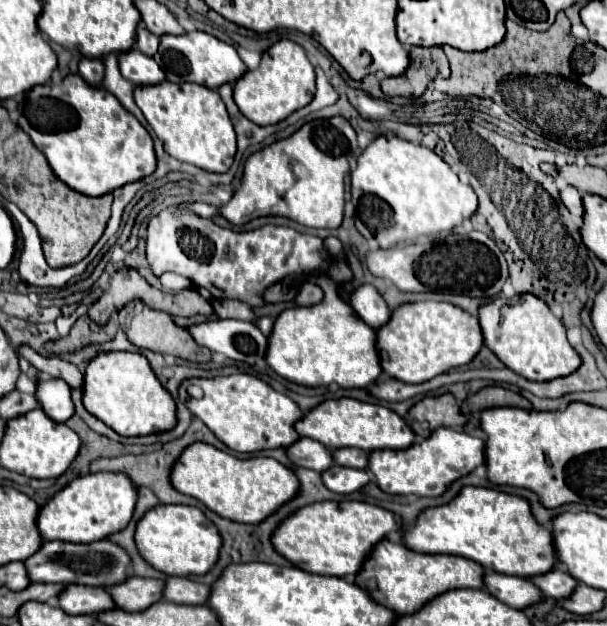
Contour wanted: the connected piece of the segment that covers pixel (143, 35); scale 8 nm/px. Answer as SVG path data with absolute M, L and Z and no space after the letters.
M138 23L138 31L136 31L136 49L140 49L146 55L154 55L158 51L158 37L152 35L144 23Z

